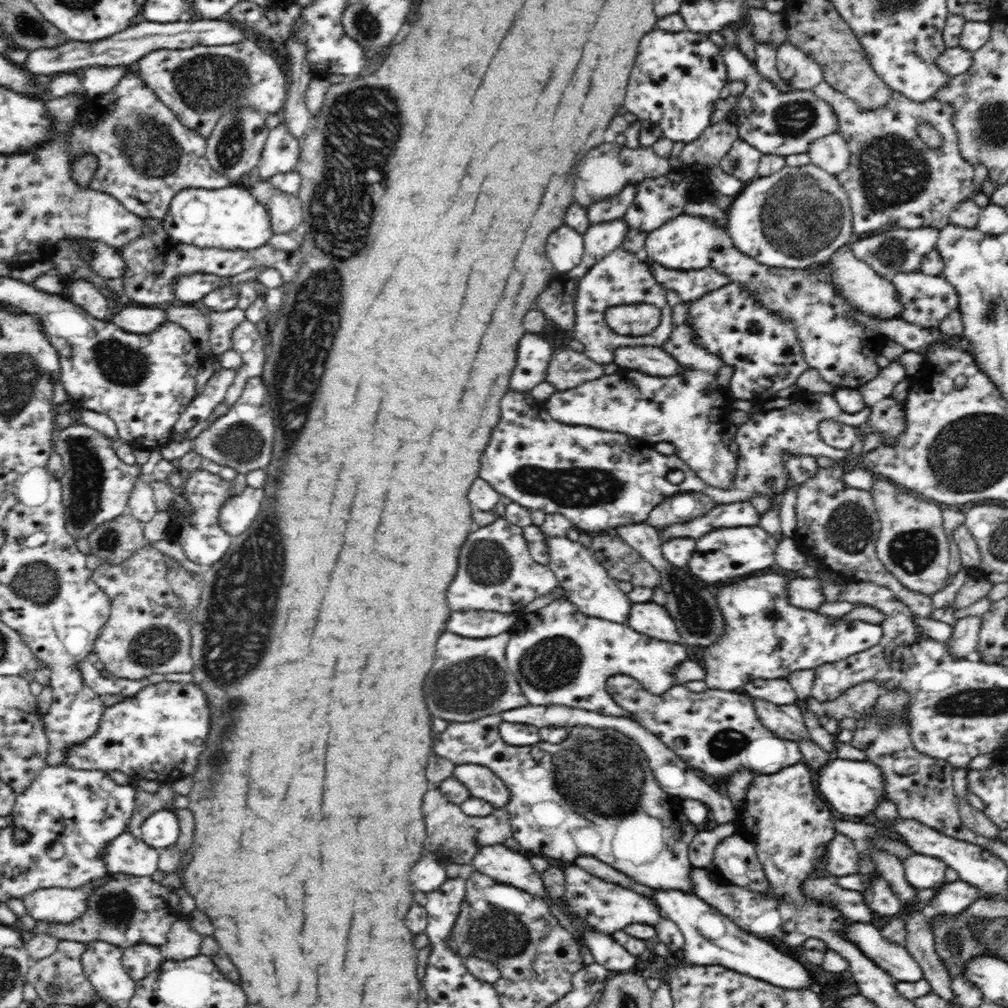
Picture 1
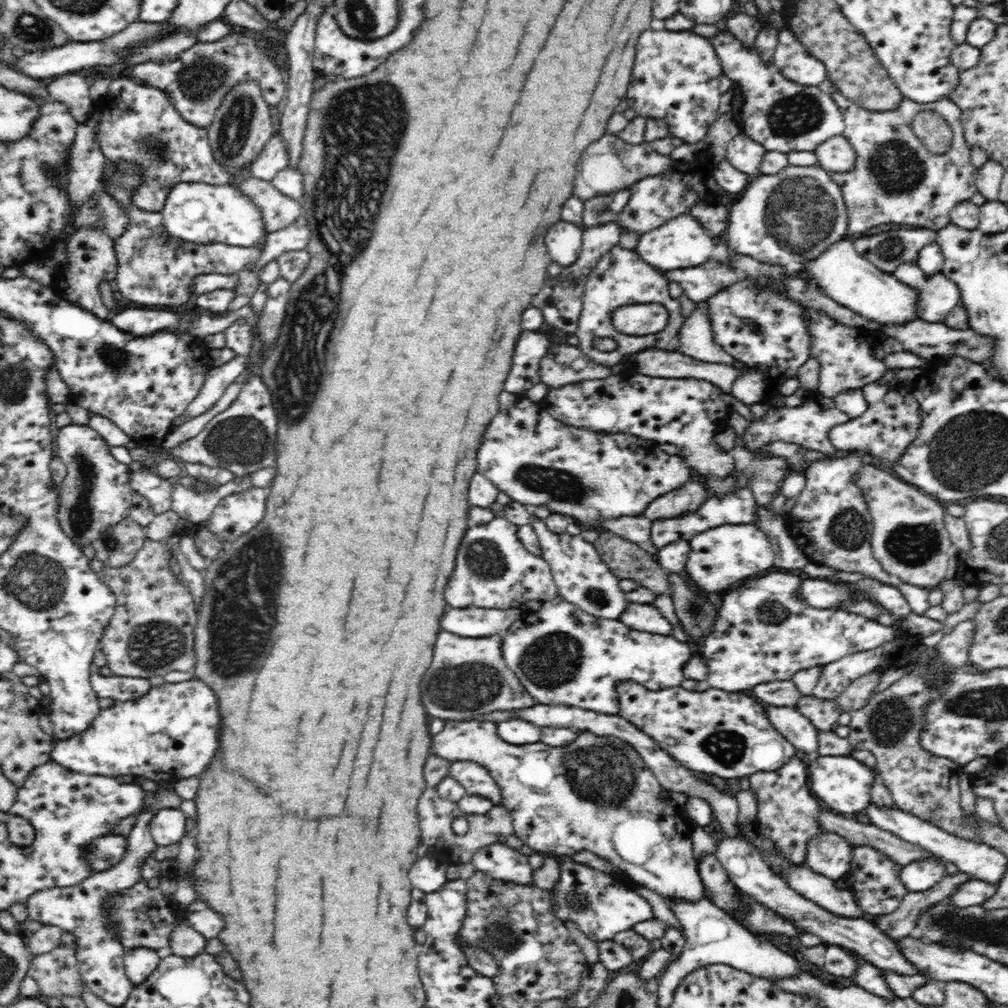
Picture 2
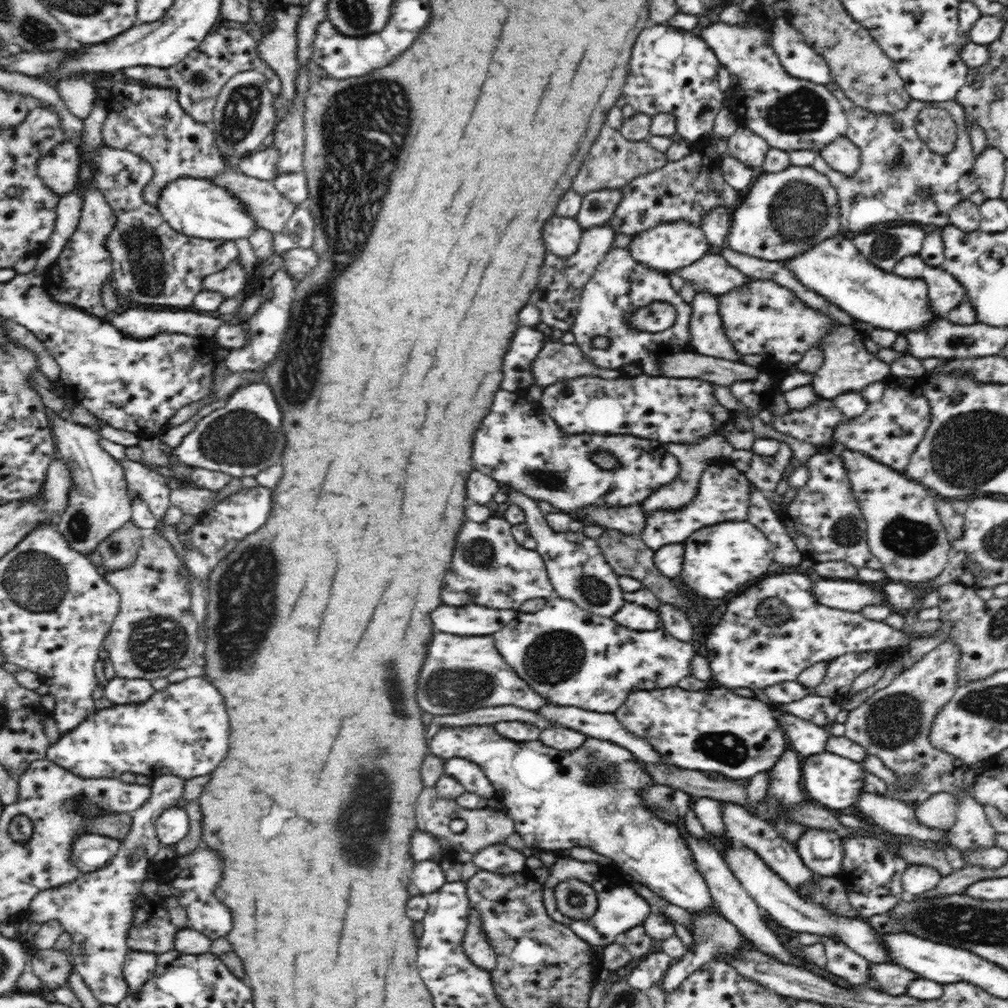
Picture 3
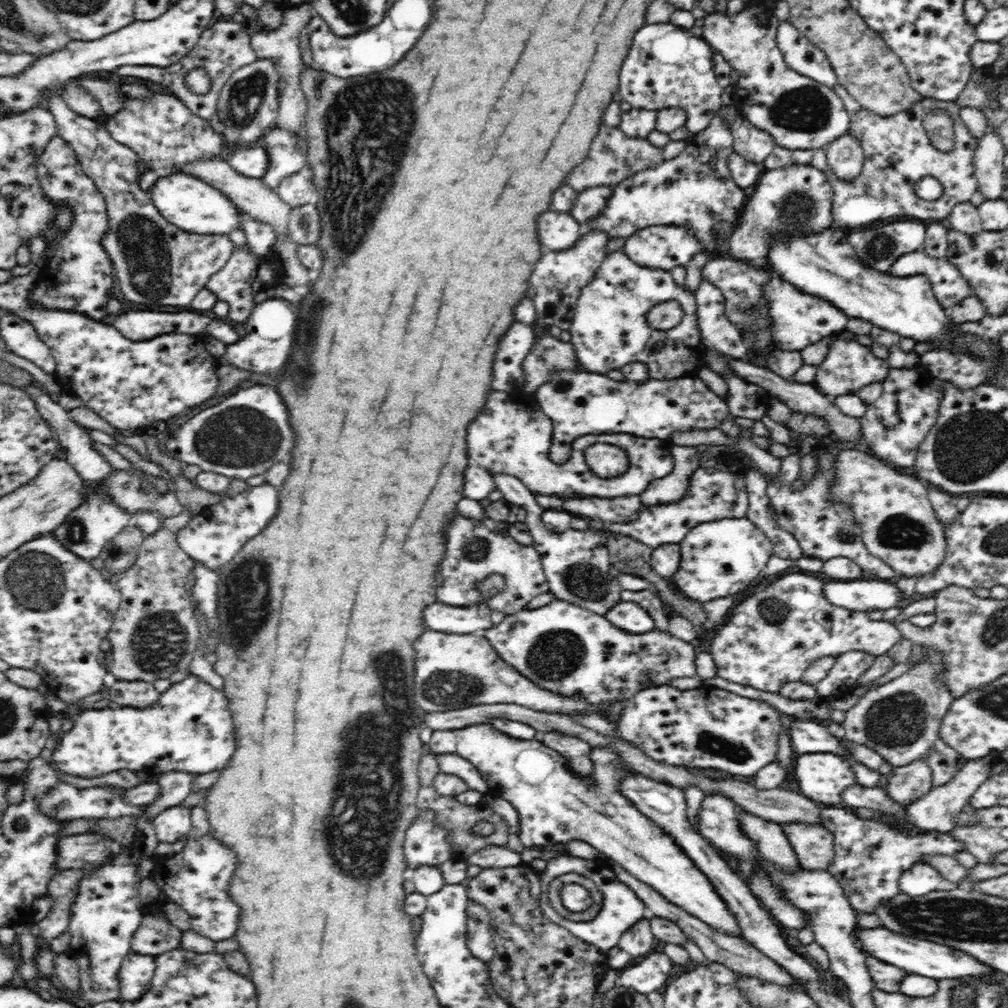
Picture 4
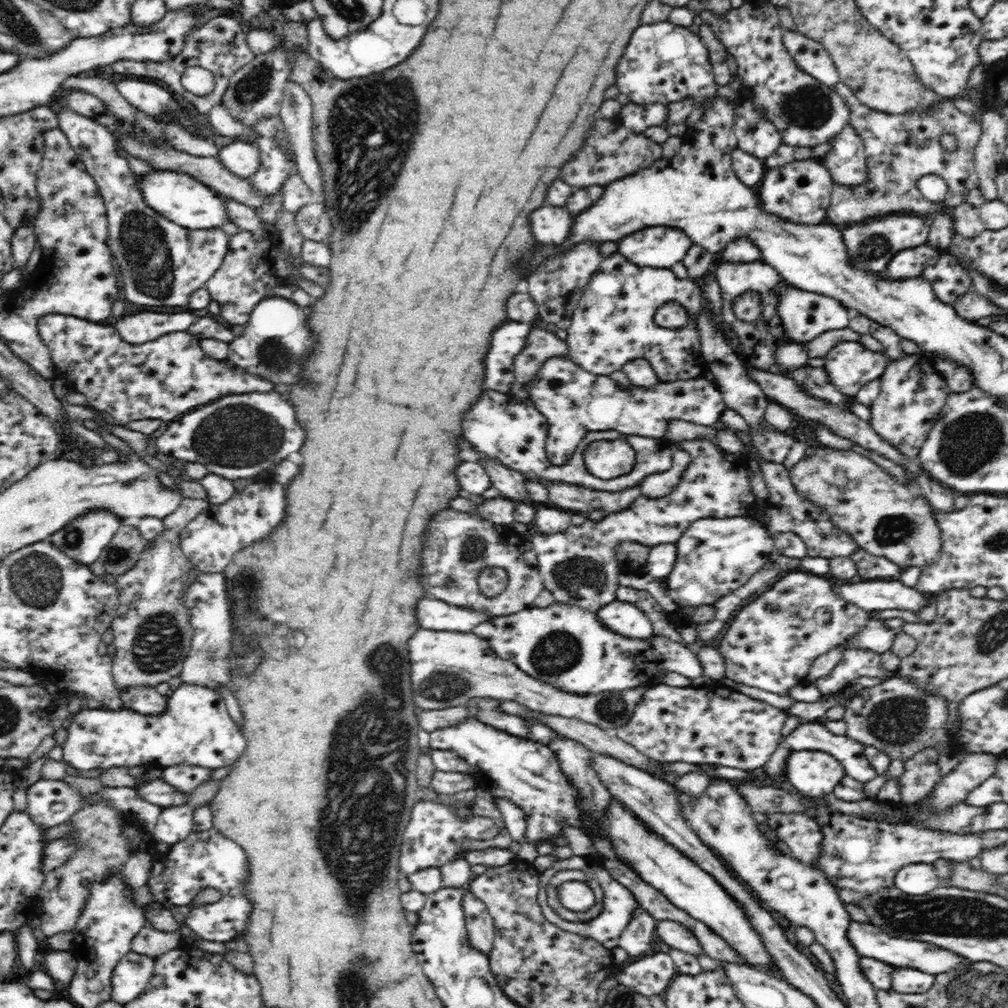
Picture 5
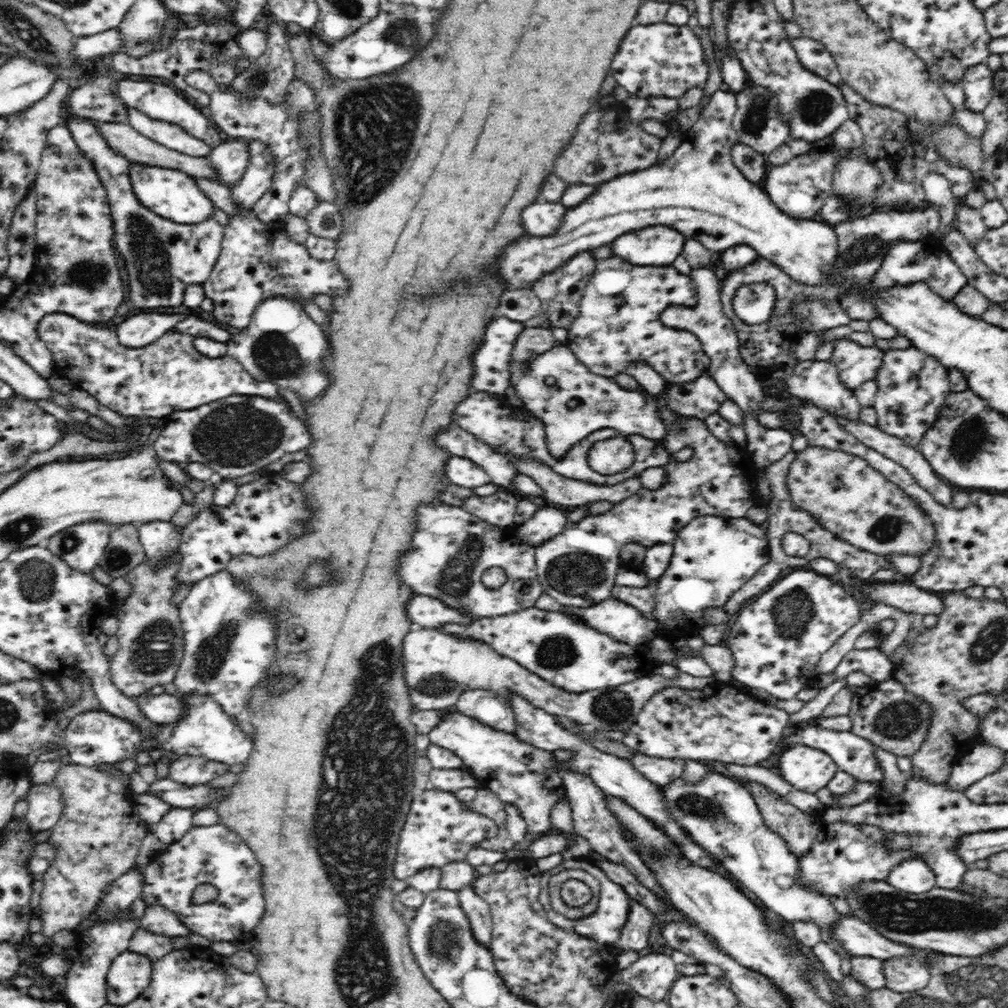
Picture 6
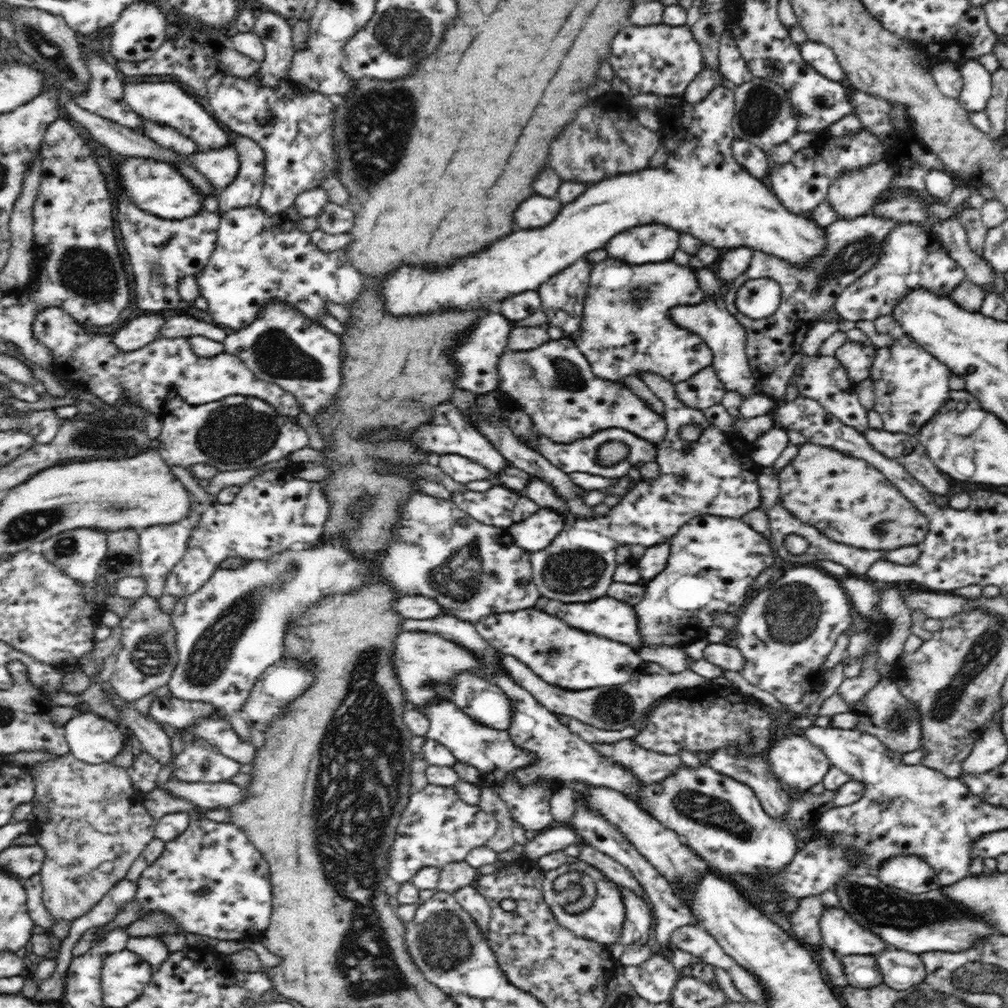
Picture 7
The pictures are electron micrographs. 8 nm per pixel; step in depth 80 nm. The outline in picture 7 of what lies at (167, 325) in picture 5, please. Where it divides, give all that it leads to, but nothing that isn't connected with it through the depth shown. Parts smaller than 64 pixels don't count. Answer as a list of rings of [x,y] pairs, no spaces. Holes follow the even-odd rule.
[[[131,316],[115,334],[114,344],[124,352],[138,350],[158,338],[167,316]]]

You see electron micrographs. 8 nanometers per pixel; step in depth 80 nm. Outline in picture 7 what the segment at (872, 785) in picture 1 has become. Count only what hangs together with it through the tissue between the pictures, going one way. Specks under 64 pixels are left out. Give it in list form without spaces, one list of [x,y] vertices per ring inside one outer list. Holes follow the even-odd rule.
[[[804,735],[778,738],[766,755],[776,776],[799,792],[822,783],[832,767],[830,759]]]

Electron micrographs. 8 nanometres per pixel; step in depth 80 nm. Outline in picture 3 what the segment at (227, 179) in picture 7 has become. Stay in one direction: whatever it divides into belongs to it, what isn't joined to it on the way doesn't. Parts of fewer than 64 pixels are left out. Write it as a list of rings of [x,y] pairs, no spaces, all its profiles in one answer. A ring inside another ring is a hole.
[[[272,144],[265,150],[253,152],[238,162],[245,175],[260,180],[272,181],[277,175],[279,150]]]

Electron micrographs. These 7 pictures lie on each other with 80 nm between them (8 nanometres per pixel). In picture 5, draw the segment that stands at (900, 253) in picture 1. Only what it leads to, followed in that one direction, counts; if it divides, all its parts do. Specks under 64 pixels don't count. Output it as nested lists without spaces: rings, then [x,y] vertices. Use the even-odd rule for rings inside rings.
[[[886,215],[886,218],[875,218],[872,221],[841,227],[841,234],[847,246],[849,261],[853,262],[854,266],[882,274],[895,254],[901,250],[913,249],[926,243],[932,224],[932,216]]]

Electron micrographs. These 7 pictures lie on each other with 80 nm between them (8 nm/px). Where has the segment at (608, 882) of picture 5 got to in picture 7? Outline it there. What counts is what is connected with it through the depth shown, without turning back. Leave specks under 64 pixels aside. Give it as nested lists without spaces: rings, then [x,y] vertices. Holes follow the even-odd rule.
[[[579,860],[575,863],[566,862],[558,868],[543,871],[542,896],[543,900],[550,908],[550,911],[553,913],[557,924],[570,930],[574,935],[606,946],[620,942],[621,932],[623,931],[623,925],[626,918],[624,900],[622,899],[622,893],[618,885],[608,879],[601,870]],[[566,872],[584,872],[596,881],[596,900],[594,900],[594,906],[592,906],[590,910],[586,910],[586,912],[582,912],[582,914],[567,914],[561,908],[562,903],[558,902],[558,895],[554,893],[554,890],[552,889],[552,882],[554,882],[554,878],[558,878],[560,874],[566,874]]]

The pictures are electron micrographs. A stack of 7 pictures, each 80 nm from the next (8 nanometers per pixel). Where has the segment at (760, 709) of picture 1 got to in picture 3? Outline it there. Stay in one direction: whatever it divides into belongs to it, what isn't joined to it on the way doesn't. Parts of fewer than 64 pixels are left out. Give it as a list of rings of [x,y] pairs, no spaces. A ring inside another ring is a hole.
[[[775,709],[775,713],[787,742],[802,759],[822,753],[828,740],[827,728],[816,726],[809,720],[798,718],[784,710]]]

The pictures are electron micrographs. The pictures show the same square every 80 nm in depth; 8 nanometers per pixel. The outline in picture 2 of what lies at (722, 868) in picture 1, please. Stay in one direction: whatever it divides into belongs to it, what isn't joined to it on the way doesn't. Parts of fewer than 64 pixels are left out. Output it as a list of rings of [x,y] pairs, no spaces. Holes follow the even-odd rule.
[[[724,836],[718,842],[715,854],[726,872],[728,872],[728,878],[736,885],[738,890],[749,894],[758,903],[762,903],[764,907],[774,911],[776,915],[790,919],[792,923],[796,923],[798,929],[804,929],[806,933],[818,936],[826,945],[837,945],[854,951],[859,958],[876,966],[882,972],[890,972],[897,976],[921,974],[920,970],[916,969],[916,965],[912,965],[904,956],[904,951],[902,951],[898,942],[883,934],[875,923],[868,922],[864,918],[836,916],[822,909],[818,904],[803,898],[800,893],[797,893],[784,879],[778,877],[770,869],[770,865],[765,861],[763,854],[747,837]]]

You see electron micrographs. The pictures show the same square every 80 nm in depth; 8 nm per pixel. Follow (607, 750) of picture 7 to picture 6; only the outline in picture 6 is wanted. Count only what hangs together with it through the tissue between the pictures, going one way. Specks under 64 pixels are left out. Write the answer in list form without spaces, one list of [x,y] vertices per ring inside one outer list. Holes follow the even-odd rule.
[[[640,752],[631,758],[633,767],[659,786],[670,784],[682,776],[685,760],[654,758]]]

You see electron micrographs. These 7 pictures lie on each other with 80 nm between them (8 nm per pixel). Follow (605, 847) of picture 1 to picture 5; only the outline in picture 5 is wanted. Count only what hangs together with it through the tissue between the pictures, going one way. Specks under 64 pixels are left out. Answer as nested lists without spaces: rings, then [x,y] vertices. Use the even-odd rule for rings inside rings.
[[[466,719],[460,724],[435,730],[431,733],[429,746],[462,757],[473,770],[478,791],[487,791],[494,797],[511,800],[522,809],[526,821],[522,843],[538,845],[554,842],[563,835],[566,827],[582,830],[588,840],[608,837],[608,843],[620,862],[624,862],[644,882],[659,890],[678,909],[684,910],[691,918],[704,922],[704,925],[747,958],[752,967],[762,969],[774,964],[772,957],[766,955],[767,951],[752,929],[743,907],[726,893],[712,875],[674,848],[663,836],[653,832],[621,800],[610,796],[610,802],[602,812],[587,812],[577,788],[562,772],[558,757],[548,745],[512,736],[478,719]]]

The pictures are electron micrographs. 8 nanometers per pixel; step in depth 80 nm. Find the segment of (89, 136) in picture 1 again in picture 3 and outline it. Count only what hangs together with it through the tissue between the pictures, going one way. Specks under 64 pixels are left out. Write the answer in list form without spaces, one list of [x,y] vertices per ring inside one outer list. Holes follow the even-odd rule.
[[[115,82],[110,93],[99,102],[118,116],[106,118],[101,130],[103,145],[118,151],[130,151],[152,166],[153,175],[142,190],[144,202],[157,207],[162,189],[177,178],[190,177],[209,180],[225,171],[226,160],[214,145],[211,125],[197,123],[184,112],[172,90],[147,85]]]

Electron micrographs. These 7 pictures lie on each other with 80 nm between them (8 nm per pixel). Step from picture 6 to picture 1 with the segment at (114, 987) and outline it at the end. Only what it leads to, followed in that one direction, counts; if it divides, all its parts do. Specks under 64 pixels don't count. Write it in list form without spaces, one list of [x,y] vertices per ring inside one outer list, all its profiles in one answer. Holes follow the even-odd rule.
[[[146,943],[130,946],[122,952],[124,971],[135,982],[142,981],[148,974],[158,970],[165,961],[158,947]]]

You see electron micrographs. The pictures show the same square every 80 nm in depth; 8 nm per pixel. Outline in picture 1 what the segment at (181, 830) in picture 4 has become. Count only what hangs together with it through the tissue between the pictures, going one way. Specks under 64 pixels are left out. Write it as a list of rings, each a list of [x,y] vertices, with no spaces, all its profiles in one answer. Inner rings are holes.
[[[160,810],[151,814],[140,824],[139,837],[152,848],[166,848],[178,840],[180,828],[171,811]]]

